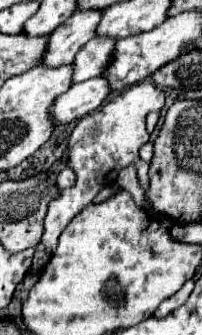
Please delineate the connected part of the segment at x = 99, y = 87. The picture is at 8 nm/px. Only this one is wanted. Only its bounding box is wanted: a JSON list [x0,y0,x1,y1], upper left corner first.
[49,76,109,126]

